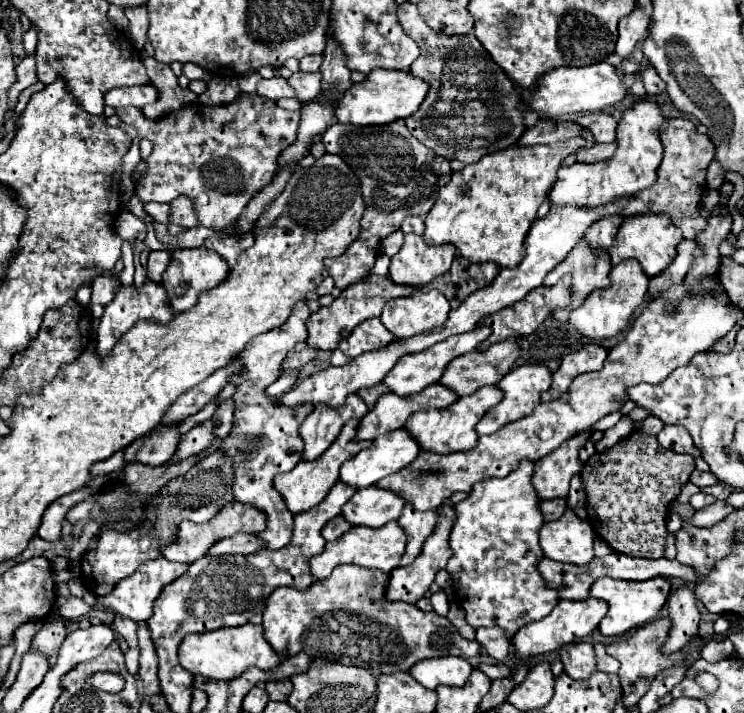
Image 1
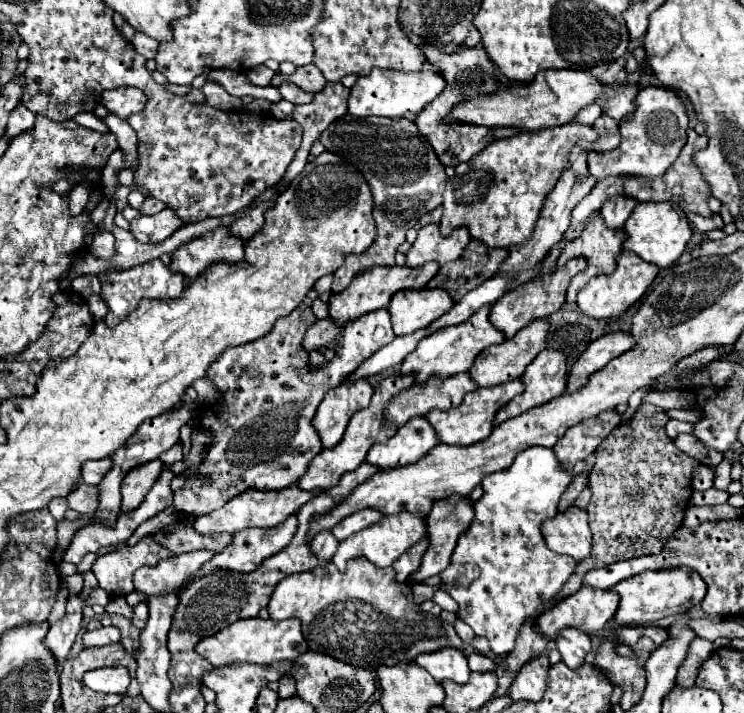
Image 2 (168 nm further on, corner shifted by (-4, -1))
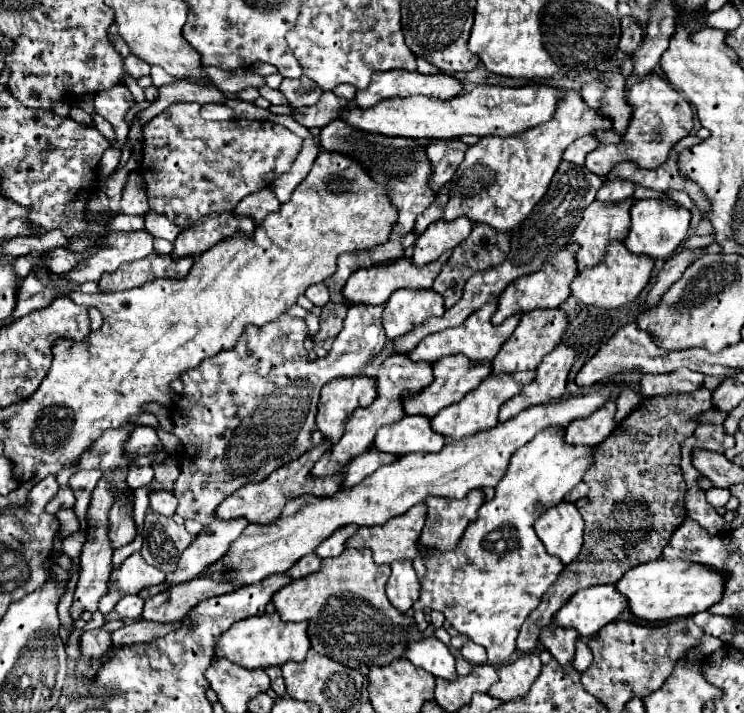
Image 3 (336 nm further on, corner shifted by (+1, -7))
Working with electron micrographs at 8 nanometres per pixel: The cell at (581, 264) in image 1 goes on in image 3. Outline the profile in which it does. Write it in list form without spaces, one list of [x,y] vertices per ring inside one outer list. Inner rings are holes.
[[[593,201],[583,211],[583,219],[571,235],[571,241],[579,243],[581,247],[577,251],[579,273],[587,267],[599,265],[611,241],[625,241],[631,225],[629,207],[631,207],[629,201],[619,205]]]

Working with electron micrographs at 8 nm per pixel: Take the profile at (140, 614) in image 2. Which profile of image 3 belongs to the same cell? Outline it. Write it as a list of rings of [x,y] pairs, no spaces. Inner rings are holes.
[[[133,595],[133,597],[125,597],[115,605],[115,611],[119,613],[121,619],[139,619],[141,617],[141,609],[143,609],[143,599]]]

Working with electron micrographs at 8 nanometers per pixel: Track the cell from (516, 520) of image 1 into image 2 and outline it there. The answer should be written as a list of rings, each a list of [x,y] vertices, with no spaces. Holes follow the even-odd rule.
[[[528,447],[516,455],[514,463],[498,473],[484,477],[482,487],[484,495],[474,503],[476,517],[470,523],[468,531],[458,539],[450,565],[440,573],[438,589],[446,591],[458,603],[458,619],[468,623],[472,631],[490,641],[490,651],[494,655],[508,655],[514,649],[514,639],[520,627],[536,613],[536,609],[554,599],[564,581],[572,575],[576,561],[572,557],[554,553],[546,547],[540,525],[544,519],[558,513],[558,499],[568,489],[572,479],[582,471],[584,461],[576,463],[574,469],[562,467],[552,449],[546,447]]]

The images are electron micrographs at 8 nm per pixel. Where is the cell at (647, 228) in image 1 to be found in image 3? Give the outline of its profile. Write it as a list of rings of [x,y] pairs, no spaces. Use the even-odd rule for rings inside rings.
[[[659,199],[635,201],[631,207],[631,229],[625,239],[625,247],[637,255],[647,255],[651,259],[667,259],[685,241],[689,219],[691,213],[673,201],[659,201]]]

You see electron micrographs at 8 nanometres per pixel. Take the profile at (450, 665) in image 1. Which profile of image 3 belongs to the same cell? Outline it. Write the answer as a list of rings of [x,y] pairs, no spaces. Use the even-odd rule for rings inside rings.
[[[427,637],[423,641],[411,643],[405,657],[415,667],[425,669],[427,673],[431,673],[435,677],[441,677],[447,681],[455,681],[459,677],[455,671],[455,657],[453,657],[451,649],[435,637]]]

